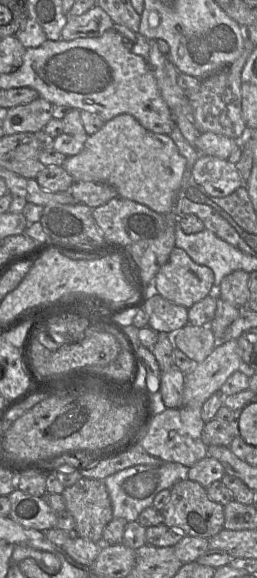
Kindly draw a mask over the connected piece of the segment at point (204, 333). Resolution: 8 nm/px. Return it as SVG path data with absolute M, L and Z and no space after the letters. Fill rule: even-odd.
M187 323L182 328L168 333L173 348L180 349L195 363L205 360L217 344L213 331L209 326L193 326Z

